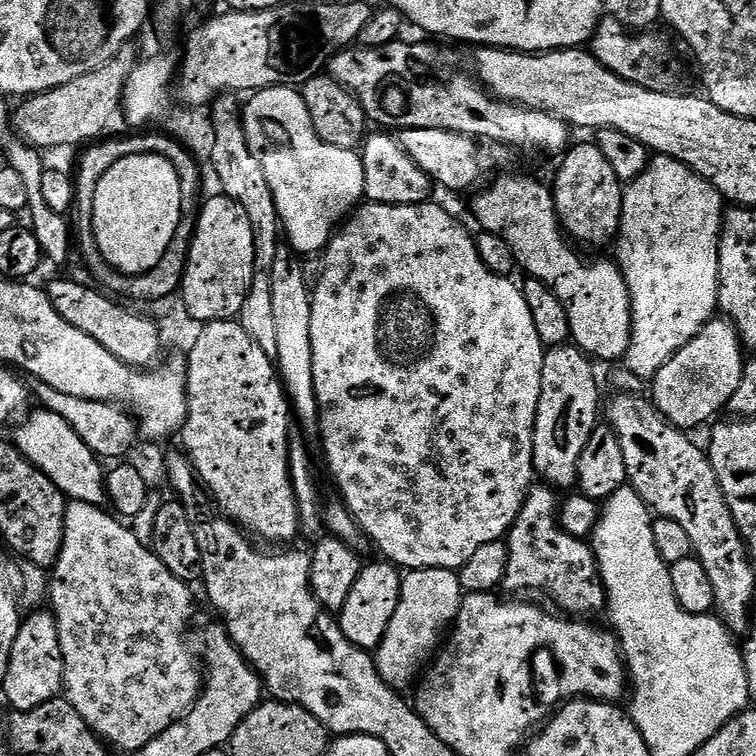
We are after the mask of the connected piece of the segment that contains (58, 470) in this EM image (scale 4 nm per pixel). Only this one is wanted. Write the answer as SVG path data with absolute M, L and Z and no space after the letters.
M29 411L15 425L16 449L35 468L42 470L42 474L46 474L46 478L50 478L50 482L54 482L54 486L58 486L58 490L64 493L69 501L103 505L106 500L106 472L101 461L90 450L90 446L86 446L86 442L82 442L82 438L78 438L74 430L70 430L70 422L53 412L38 411L40 412Z

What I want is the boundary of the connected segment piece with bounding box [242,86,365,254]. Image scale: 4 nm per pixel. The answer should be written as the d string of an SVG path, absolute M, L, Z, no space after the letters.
M277 86L251 93L243 105L242 119L250 154L258 160L272 191L283 239L296 252L320 254L337 225L365 199L364 171L359 151L342 150L318 138L303 95L294 89Z

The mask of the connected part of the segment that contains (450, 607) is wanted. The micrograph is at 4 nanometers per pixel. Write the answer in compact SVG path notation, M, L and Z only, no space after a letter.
M425 568L413 569L401 579L398 609L374 652L379 676L391 688L402 690L415 678L420 666L435 653L442 632L455 623L464 597L457 576L451 569Z

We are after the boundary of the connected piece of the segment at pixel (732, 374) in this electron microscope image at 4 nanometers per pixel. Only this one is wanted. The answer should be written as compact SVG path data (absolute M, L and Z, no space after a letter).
M714 318L652 377L651 403L668 423L681 430L692 430L688 428L696 428L707 420L715 421L715 416L720 411L723 413L730 398L734 398L734 390L738 390L742 382L745 363L745 349L732 325Z

